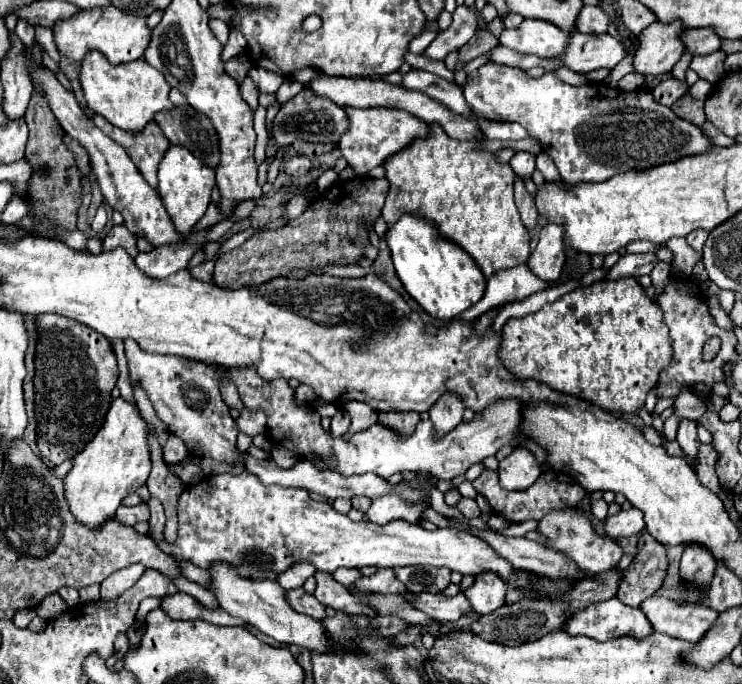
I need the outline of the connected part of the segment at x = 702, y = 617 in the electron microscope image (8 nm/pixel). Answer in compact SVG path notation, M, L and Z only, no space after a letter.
M660 595L644 599L640 609L656 631L690 643L696 643L718 617L718 613L704 603L676 603Z

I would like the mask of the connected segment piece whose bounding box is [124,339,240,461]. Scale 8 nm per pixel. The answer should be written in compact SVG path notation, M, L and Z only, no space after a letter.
M124 339L124 349L132 385L146 391L156 417L168 427L170 433L184 441L190 455L210 457L216 461L234 461L240 457L236 451L236 437L240 431L218 391L220 381L216 365L196 363L174 355L152 355L142 351L134 339Z

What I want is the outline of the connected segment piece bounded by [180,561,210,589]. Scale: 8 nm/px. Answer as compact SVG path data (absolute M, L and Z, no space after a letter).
M180 561L180 567L184 567L184 573L186 573L186 577L190 581L194 581L194 583L198 583L198 585L202 585L202 587L208 589L208 581L210 581L210 577L208 577L210 573L208 571L204 571L204 569L188 563L188 561Z

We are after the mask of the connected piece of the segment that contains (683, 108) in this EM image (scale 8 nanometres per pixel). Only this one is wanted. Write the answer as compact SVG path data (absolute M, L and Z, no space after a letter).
M686 93L680 101L676 101L676 103L672 105L672 111L674 111L680 119L686 119L686 121L690 121L690 123L694 123L694 125L702 125L702 123L706 121L706 117L704 117L704 101L692 99L688 93Z

